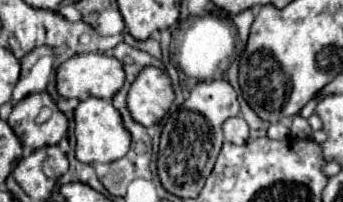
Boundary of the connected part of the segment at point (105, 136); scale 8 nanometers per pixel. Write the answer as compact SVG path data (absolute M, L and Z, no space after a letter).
M89 97L75 109L75 137L77 137L77 159L81 163L111 163L121 159L129 151L129 133L123 127L119 111L111 101Z

